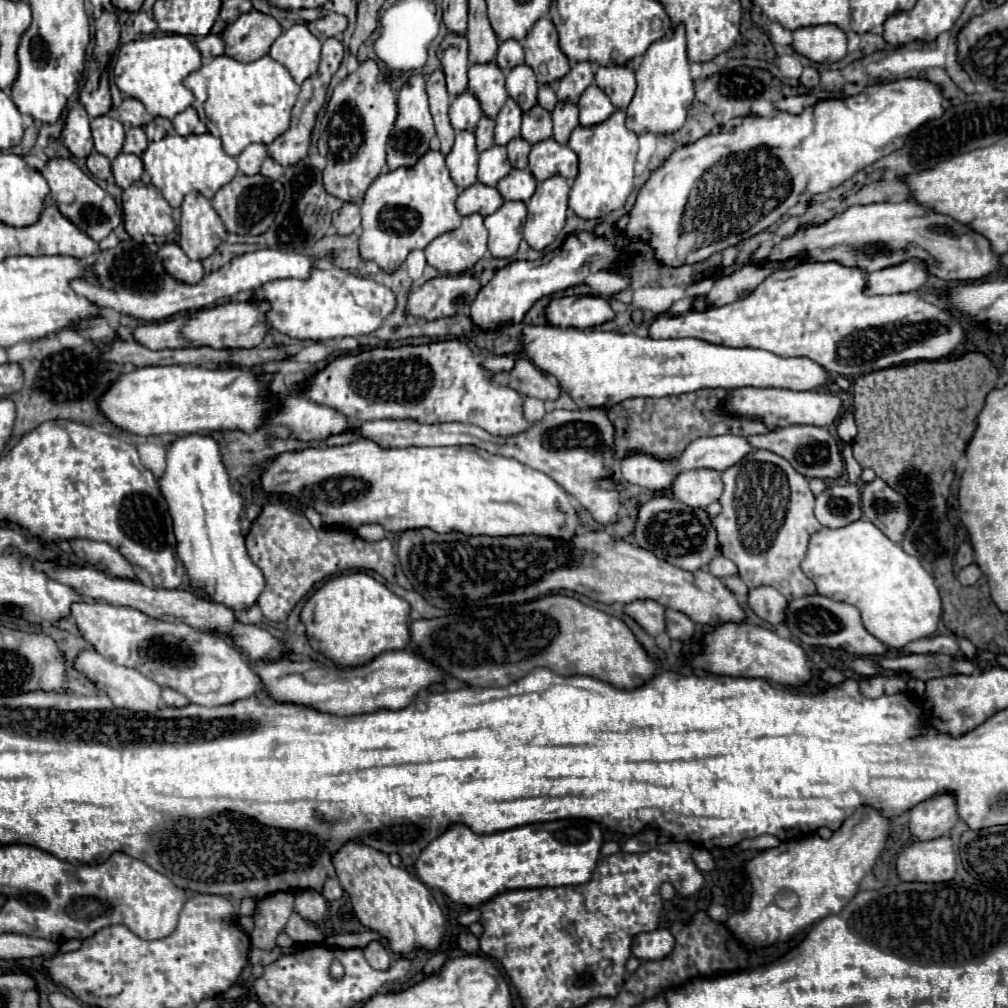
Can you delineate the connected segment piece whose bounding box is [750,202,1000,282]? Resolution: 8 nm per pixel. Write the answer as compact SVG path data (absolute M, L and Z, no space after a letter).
M914 202L850 206L828 222L800 226L792 236L786 236L774 244L772 252L764 260L750 260L750 264L760 266L766 262L786 262L792 258L804 258L804 262L838 262L842 266L858 268L860 272L884 270L918 258L926 262L932 276L952 282L978 280L1000 266L998 256L990 250L990 242L984 236L972 232L968 226L952 220L950 216L936 214Z

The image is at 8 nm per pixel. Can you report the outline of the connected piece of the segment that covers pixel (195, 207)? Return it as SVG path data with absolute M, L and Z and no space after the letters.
M190 192L182 202L180 246L190 260L208 258L226 236L220 216L212 210L210 200L198 192Z

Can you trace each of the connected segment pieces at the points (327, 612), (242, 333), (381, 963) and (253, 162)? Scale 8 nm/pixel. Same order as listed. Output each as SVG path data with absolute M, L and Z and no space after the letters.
M355 571L325 581L304 604L300 620L306 626L310 646L338 666L360 666L390 650L404 650L410 642L410 604L392 594L368 573Z
M232 300L222 306L204 308L188 316L178 316L162 322L148 322L134 328L134 340L150 350L164 350L164 348L202 348L210 346L214 350L250 350L264 342L268 334L266 314L270 312L270 302L266 300Z
M370 942L368 948L364 950L364 956L368 960L368 964L374 968L374 970L388 970L390 964L392 964L392 958L390 958L390 952L378 944L378 942Z
M250 144L236 160L238 160L238 172L246 176L254 176L260 172L262 162L268 158L264 144Z

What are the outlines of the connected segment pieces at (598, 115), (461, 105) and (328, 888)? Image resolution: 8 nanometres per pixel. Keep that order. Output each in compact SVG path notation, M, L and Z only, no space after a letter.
M592 84L584 90L584 94L578 100L578 108L580 108L580 124L582 126L600 124L614 112L610 98L596 84Z
M468 90L458 94L450 104L450 122L456 130L474 130L482 116L480 102Z
M330 878L330 880L324 884L322 896L324 896L326 900L338 900L338 898L342 898L342 894L344 894L344 888L340 886L340 882L338 882L336 878Z

